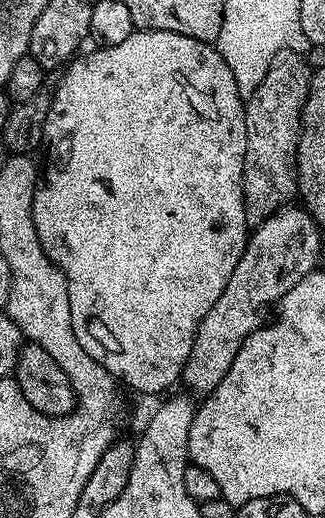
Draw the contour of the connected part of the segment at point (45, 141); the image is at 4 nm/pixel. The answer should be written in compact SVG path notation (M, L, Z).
M144 29L135 31L131 37L124 39L124 43L98 47L93 51L95 53L87 57L79 56L71 60L65 66L66 74L58 90L53 90L48 119L42 124L42 145L46 149L46 158L40 161L40 176L34 186L32 219L36 223L36 235L42 250L66 276L72 331L80 347L84 347L84 351L123 386L126 384L138 393L165 394L170 391L165 389L179 384L186 356L190 354L190 345L194 342L194 332L204 315L216 307L216 299L220 299L228 279L232 279L232 271L236 271L236 263L240 263L240 255L246 246L248 226L242 194L246 107L236 87L236 79L232 79L232 71L228 71L228 63L224 63L211 42L172 31Z

